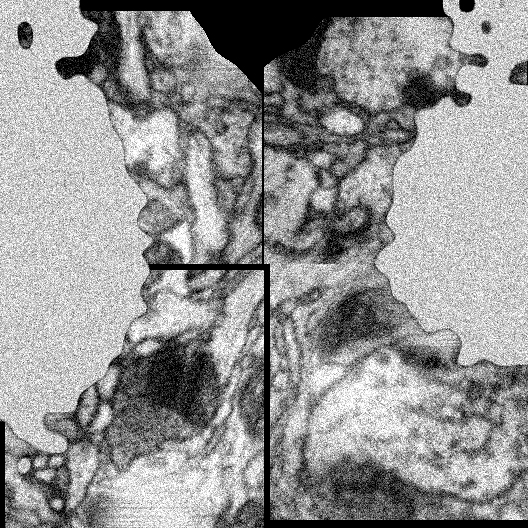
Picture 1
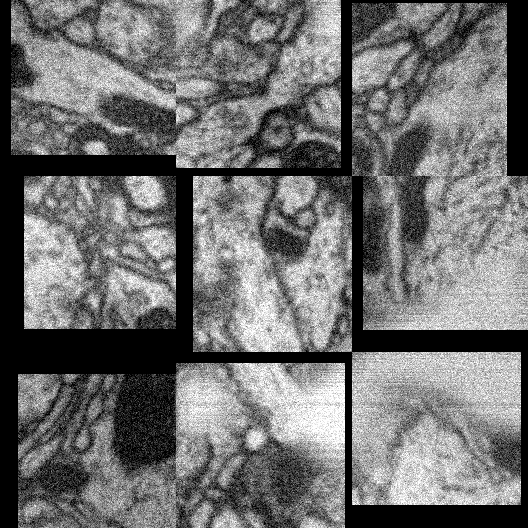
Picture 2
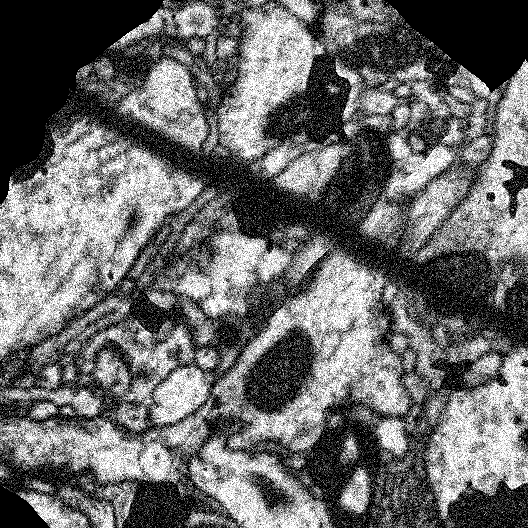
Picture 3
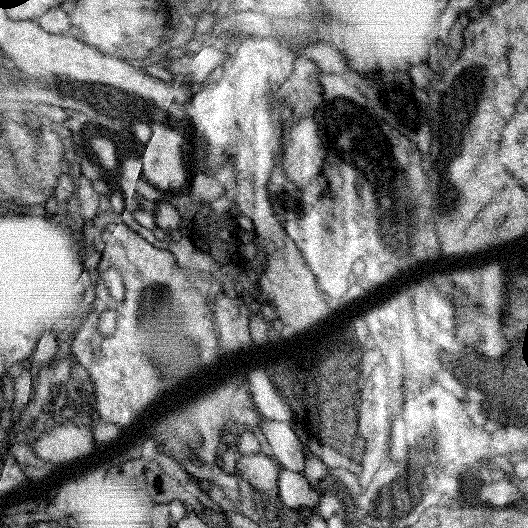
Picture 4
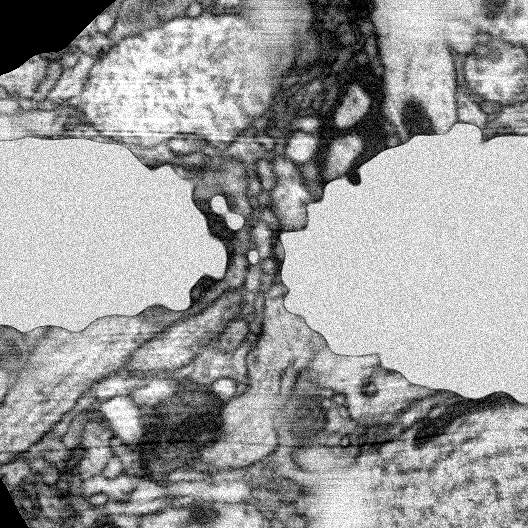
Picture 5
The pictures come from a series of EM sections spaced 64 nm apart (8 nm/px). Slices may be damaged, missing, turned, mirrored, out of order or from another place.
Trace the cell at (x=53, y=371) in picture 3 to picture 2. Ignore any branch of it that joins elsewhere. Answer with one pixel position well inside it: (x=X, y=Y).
(x=379, y=100)

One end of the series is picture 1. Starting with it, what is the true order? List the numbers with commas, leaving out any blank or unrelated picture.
1, 4, 2, 5, 3

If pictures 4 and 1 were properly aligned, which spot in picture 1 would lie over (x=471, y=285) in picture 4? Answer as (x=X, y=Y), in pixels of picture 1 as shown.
(x=302, y=464)

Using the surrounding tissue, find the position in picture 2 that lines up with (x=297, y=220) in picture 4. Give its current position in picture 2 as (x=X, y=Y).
(x=284, y=259)

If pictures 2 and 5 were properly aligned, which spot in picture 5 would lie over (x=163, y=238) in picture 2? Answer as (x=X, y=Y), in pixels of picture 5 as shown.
(x=299, y=208)

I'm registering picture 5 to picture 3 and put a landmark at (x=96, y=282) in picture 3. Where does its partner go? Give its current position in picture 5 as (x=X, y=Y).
(x=471, y=405)

